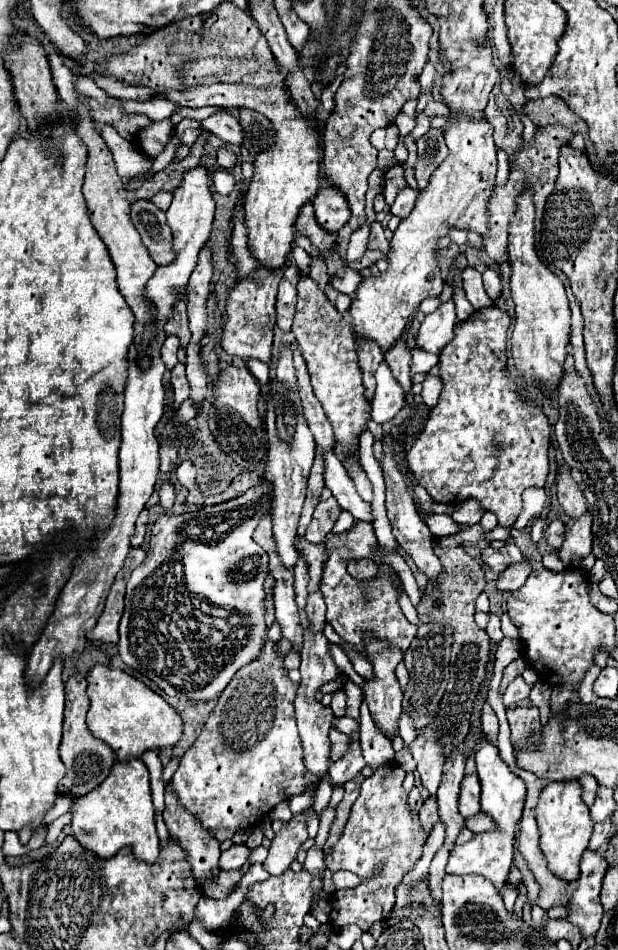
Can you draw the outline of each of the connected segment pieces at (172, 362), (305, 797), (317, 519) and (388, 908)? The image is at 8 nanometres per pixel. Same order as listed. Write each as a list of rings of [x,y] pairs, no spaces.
[[[168,336],[166,342],[164,342],[164,346],[162,346],[162,360],[164,360],[164,364],[166,364],[168,370],[172,370],[178,364],[178,360],[176,360],[178,348],[180,348],[178,336]]]
[[[306,788],[304,792],[300,792],[298,796],[294,796],[294,798],[290,798],[290,800],[288,800],[290,810],[292,810],[294,814],[304,812],[306,808],[310,808],[310,806],[312,806],[314,796],[316,796],[316,788]]]
[[[328,498],[326,502],[320,502],[314,510],[312,522],[306,530],[306,540],[312,544],[320,544],[324,542],[324,538],[332,532],[332,526],[336,524],[340,514],[340,506],[334,498]]]
[[[386,764],[376,768],[374,774],[362,782],[360,796],[352,804],[346,828],[326,858],[328,870],[350,870],[362,876],[362,882],[356,888],[334,894],[330,912],[332,926],[340,928],[356,924],[366,932],[374,922],[386,920],[394,908],[394,888],[404,872],[408,872],[422,856],[422,846],[428,834],[422,830],[420,822],[412,822],[412,816],[408,814],[406,794],[402,792],[404,776],[406,772],[398,764]]]

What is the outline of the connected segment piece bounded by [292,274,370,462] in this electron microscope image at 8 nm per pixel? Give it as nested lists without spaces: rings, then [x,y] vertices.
[[[302,274],[298,280],[298,304],[292,332],[308,364],[314,394],[320,400],[326,418],[332,424],[338,454],[342,458],[358,462],[360,460],[358,438],[370,420],[370,402],[364,394],[366,388],[362,382],[362,368],[358,364],[354,332],[352,326],[334,308],[334,304],[326,298],[326,294],[318,288],[318,284],[306,274]]]

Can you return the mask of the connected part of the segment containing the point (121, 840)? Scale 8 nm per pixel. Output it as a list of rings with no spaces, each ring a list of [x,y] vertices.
[[[128,760],[126,764],[114,762],[110,776],[92,792],[78,798],[72,804],[72,836],[82,842],[82,846],[94,852],[98,858],[110,858],[122,848],[132,848],[136,860],[154,864],[160,854],[154,806],[150,796],[148,770],[142,760]]]

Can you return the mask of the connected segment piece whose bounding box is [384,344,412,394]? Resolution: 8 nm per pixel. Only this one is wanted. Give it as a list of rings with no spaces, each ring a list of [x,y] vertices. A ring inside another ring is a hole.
[[[396,344],[384,354],[386,364],[390,366],[394,378],[400,382],[404,388],[404,394],[410,392],[410,350],[406,350],[406,344]]]

